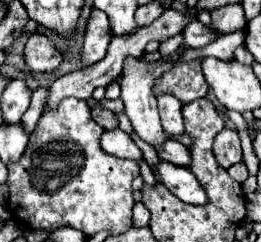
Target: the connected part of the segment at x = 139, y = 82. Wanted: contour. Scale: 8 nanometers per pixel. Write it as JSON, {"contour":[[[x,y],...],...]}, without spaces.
{"contour":[[[128,58],[124,62],[124,70],[122,70],[124,78],[122,78],[122,84],[120,84],[122,86],[122,96],[120,98],[124,100],[126,116],[130,118],[132,126],[134,126],[134,132],[144,142],[148,142],[152,148],[156,148],[156,150],[162,148],[162,144],[168,140],[168,136],[166,136],[166,132],[164,132],[164,128],[160,124],[160,116],[158,116],[158,108],[156,108],[156,98],[152,94],[152,84],[168,68],[172,68],[172,64],[162,64],[162,66],[160,64],[144,64],[144,62],[136,60],[136,58]]]}

